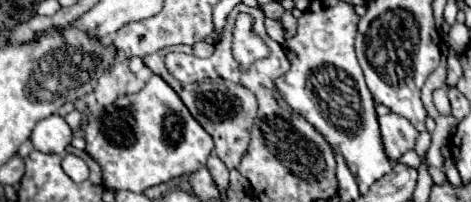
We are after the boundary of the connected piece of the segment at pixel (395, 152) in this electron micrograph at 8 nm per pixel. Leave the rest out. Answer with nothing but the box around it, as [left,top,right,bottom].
[378,112,418,162]

